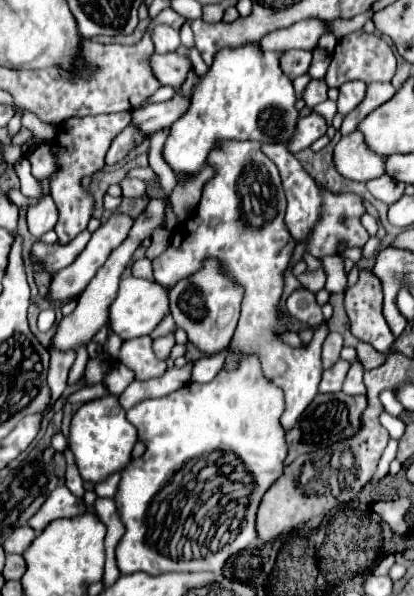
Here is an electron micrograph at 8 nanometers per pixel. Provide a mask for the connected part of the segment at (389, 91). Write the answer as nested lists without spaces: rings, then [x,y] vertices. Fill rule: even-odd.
[[[373,84],[367,86],[367,96],[365,100],[349,114],[343,118],[343,126],[341,126],[341,134],[351,134],[353,130],[357,130],[357,124],[363,122],[373,110],[377,110],[381,104],[385,104],[387,100],[391,100],[395,96],[395,88],[391,84]]]

